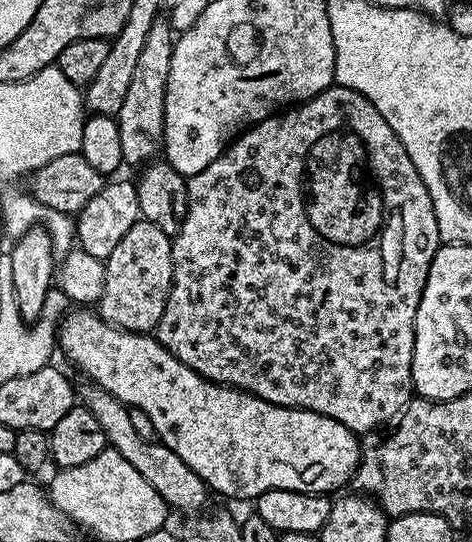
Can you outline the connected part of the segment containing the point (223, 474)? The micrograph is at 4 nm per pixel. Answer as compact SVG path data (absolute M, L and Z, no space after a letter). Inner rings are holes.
M77 307L65 313L60 319L56 344L59 346L60 352L65 352L65 357L71 364L78 365L89 376L88 380L92 384L110 393L115 400L121 401L129 409L142 409L147 415L147 419L151 419L151 423L155 427L157 440L168 449L173 449L175 455L179 455L179 459L183 459L183 463L187 463L187 467L191 467L191 471L195 471L195 475L199 475L199 479L203 479L214 494L222 493L225 497L256 499L267 491L282 489L283 491L329 495L332 494L332 489L337 489L340 485L348 486L352 482L353 472L357 470L357 465L361 462L361 442L358 434L343 427L343 423L339 423L327 415L319 415L306 409L288 409L282 405L272 405L270 401L259 399L253 393L246 393L244 389L235 389L232 385L218 385L215 381L209 381L203 375L191 371L191 367L187 367L187 363L175 359L175 355L171 355L171 351L167 351L157 342L156 336L148 333L127 333L124 329L117 329L113 325L108 325L100 313L92 308Z

